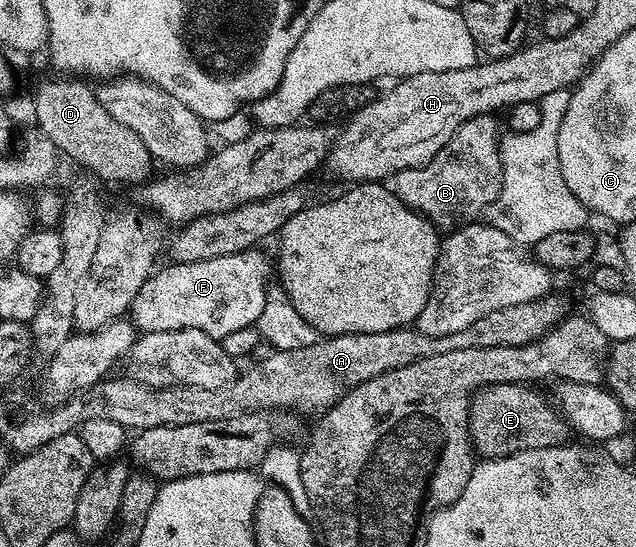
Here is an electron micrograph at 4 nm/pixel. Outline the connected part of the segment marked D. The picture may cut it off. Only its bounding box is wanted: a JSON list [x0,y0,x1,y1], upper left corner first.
[31,75,154,185]

